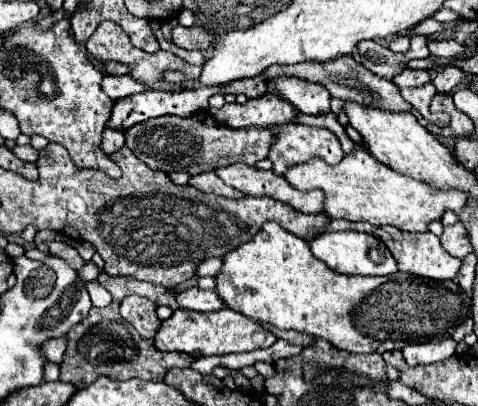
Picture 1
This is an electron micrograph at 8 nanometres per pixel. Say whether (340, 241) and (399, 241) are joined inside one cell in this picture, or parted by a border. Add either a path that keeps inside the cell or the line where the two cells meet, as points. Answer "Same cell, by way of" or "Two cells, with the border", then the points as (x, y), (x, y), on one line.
Two cells, with the border (326, 231), (357, 231), (372, 234), (389, 248), (389, 252), (397, 261), (398, 271)

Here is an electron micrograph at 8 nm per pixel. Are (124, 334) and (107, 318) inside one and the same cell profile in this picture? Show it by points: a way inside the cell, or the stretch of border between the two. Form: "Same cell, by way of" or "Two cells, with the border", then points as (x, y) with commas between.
Same cell, by way of (112, 327)

